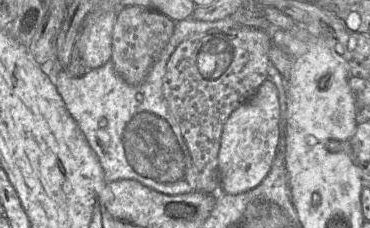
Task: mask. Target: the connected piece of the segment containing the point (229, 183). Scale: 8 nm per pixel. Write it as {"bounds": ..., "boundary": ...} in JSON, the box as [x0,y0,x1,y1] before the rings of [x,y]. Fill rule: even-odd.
{"bounds":[218,80,280,194],"boundary":[[[265,80],[255,95],[227,119],[218,155],[220,186],[224,193],[241,194],[258,186],[269,173],[279,144],[280,103],[277,87]]]}

